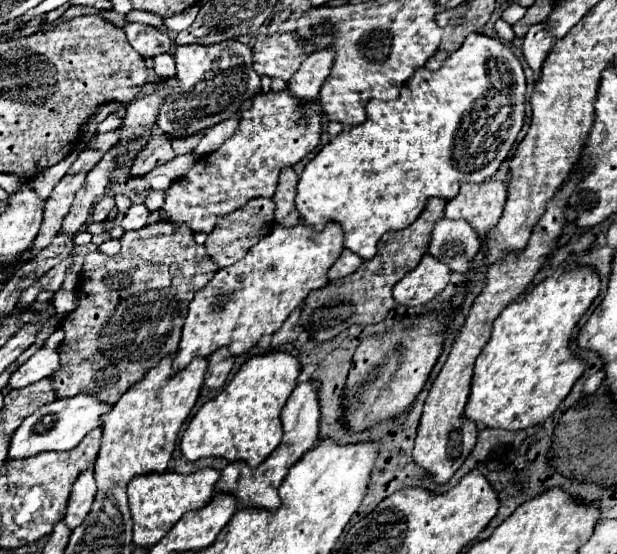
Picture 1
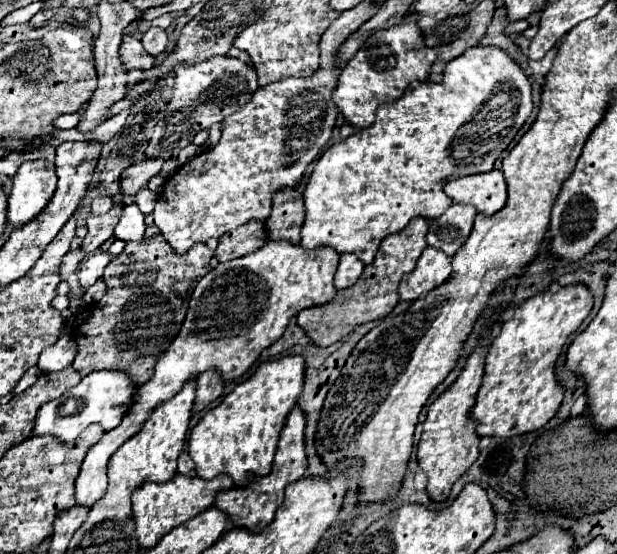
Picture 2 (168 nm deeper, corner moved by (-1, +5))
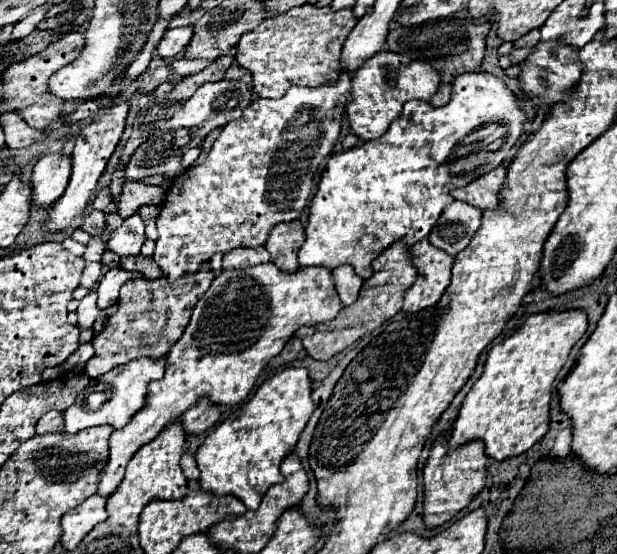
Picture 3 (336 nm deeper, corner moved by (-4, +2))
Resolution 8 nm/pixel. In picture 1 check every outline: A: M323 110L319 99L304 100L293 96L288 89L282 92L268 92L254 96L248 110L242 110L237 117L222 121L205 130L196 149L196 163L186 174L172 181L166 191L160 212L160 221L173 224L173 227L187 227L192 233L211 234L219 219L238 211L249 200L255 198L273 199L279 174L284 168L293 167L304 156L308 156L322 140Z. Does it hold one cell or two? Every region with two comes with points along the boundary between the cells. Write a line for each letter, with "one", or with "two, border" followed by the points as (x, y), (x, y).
A: two, border (237, 116), (238, 120), (235, 130), (216, 149), (206, 155), (197, 157)

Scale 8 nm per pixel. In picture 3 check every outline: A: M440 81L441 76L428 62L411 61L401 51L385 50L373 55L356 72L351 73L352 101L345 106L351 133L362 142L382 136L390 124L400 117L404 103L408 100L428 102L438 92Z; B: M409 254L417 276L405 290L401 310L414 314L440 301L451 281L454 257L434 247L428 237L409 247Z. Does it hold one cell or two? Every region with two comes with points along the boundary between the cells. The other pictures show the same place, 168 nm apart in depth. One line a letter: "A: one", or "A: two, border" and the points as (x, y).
A: one
B: one

